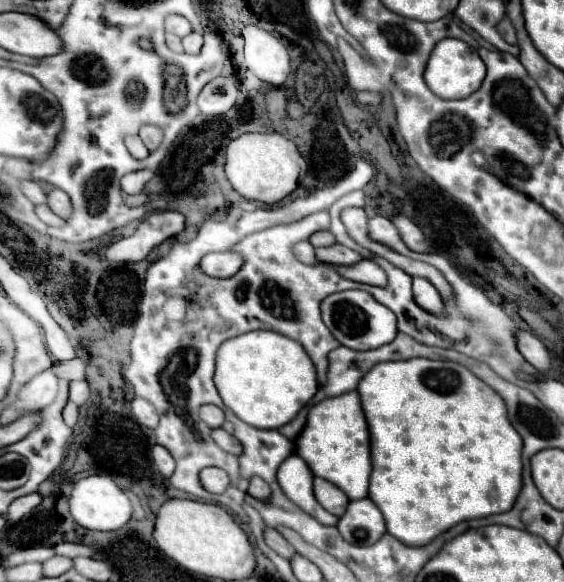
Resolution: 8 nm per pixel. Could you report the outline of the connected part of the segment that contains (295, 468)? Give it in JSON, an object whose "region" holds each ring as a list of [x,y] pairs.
{"region":[[[291,455],[281,463],[277,469],[277,481],[279,487],[285,491],[287,499],[293,501],[299,509],[315,517],[323,525],[337,525],[337,517],[327,513],[313,495],[313,473],[297,459],[297,455]]]}

